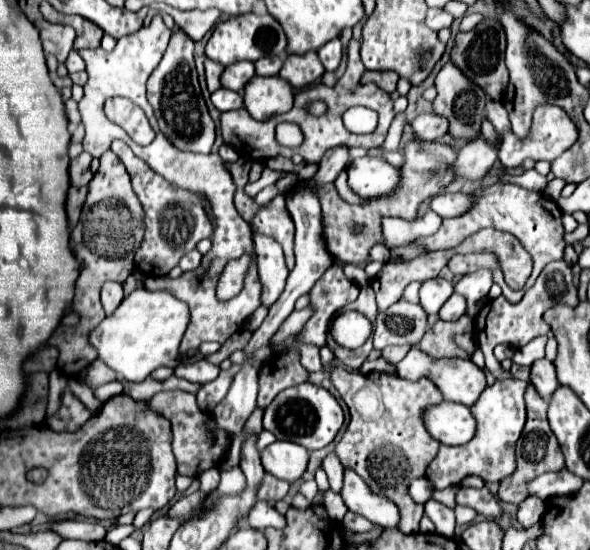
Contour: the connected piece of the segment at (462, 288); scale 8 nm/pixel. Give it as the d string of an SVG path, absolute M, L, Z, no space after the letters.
M475 272L475 274L467 274L463 276L457 286L455 286L455 292L457 294L463 294L463 298L467 300L467 314L473 318L477 314L477 302L487 296L489 288L491 288L493 280L489 274L485 272Z

